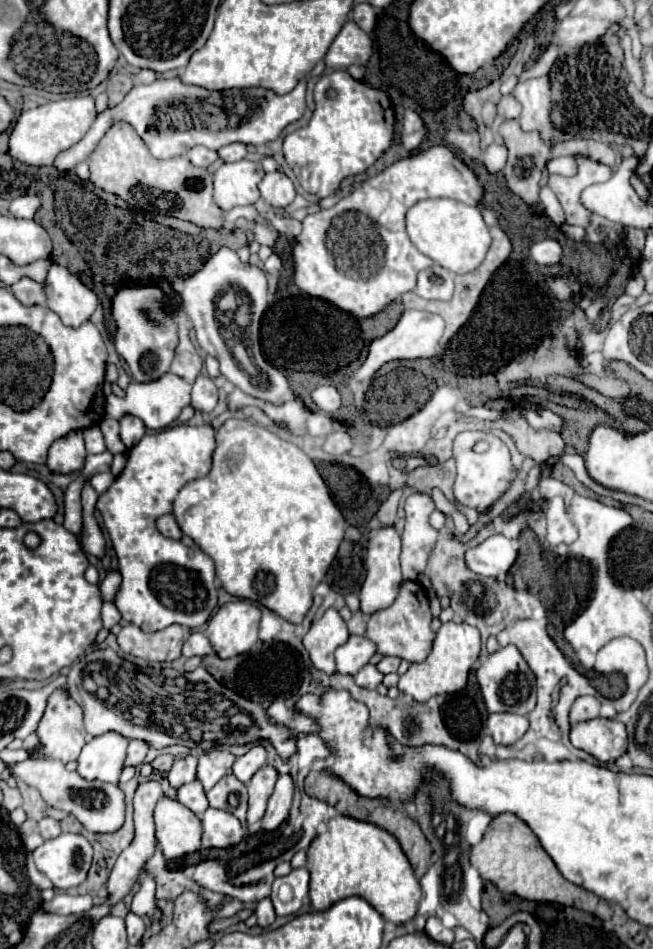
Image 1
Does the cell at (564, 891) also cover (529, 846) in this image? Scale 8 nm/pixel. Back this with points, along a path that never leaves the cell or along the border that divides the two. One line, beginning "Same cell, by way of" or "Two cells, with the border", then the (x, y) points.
Same cell, by way of (548, 869)

